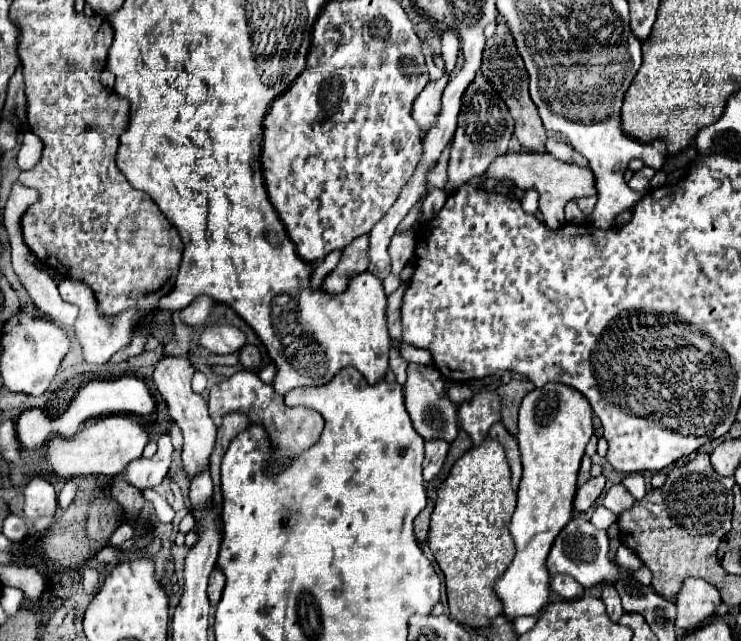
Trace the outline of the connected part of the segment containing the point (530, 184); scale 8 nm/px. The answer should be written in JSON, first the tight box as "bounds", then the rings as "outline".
{"bounds":[487,151,595,229],"outline":[[[519,151],[519,153],[501,155],[487,169],[487,177],[497,179],[497,181],[507,177],[521,189],[537,189],[541,195],[539,197],[539,211],[541,211],[543,221],[549,229],[557,229],[566,223],[566,220],[563,220],[563,212],[567,201],[595,195],[595,177],[591,175],[589,169],[583,169],[573,163],[563,163],[549,153],[541,155],[541,153],[533,153],[533,151]]]}

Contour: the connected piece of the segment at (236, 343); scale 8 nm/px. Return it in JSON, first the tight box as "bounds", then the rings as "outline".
{"bounds":[199,325,245,355],"outline":[[[209,325],[199,335],[199,345],[217,355],[229,355],[245,345],[245,335],[231,325]]]}

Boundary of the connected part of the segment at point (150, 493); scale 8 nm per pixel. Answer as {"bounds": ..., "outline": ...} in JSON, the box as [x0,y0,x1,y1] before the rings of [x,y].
{"bounds":[143,489,175,523],"outline":[[[145,489],[145,491],[143,491],[143,497],[149,499],[149,501],[153,501],[155,511],[157,511],[157,519],[159,519],[161,523],[171,523],[171,521],[173,521],[175,511],[171,509],[171,505],[167,503],[165,497],[161,497],[159,493],[155,493],[153,489]]]}

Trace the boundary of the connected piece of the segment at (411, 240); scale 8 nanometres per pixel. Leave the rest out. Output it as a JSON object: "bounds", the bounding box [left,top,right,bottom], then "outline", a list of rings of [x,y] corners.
{"bounds":[389,229,415,275],"outline":[[[411,229],[393,235],[391,245],[389,245],[389,255],[391,255],[391,261],[393,261],[391,273],[399,275],[403,271],[405,263],[413,257],[413,249],[415,249],[415,237],[413,237]]]}

